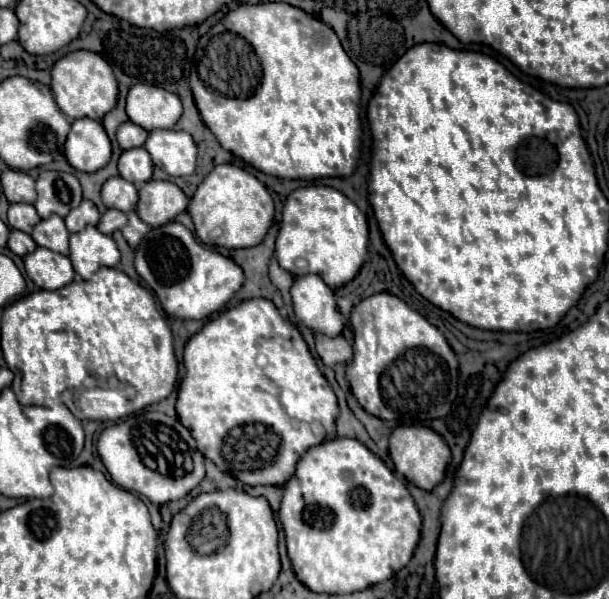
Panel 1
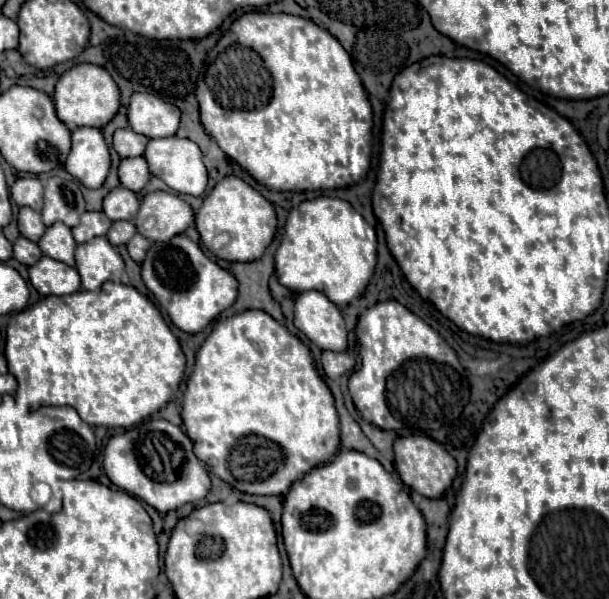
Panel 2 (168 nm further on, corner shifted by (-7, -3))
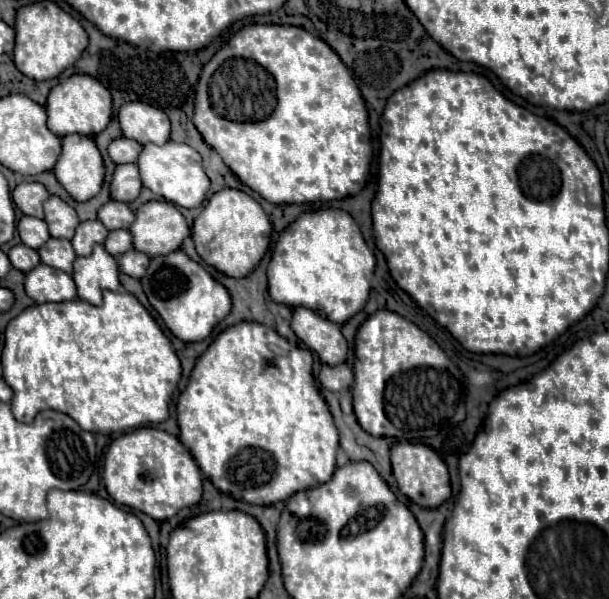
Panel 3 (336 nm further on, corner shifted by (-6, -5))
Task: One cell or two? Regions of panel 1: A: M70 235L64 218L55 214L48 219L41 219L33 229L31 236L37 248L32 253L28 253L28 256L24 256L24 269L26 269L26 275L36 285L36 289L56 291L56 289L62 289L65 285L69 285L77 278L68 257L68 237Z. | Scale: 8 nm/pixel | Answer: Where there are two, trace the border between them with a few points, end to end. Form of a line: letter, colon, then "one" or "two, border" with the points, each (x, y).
A: two, border (37, 247), (43, 246), (67, 256)

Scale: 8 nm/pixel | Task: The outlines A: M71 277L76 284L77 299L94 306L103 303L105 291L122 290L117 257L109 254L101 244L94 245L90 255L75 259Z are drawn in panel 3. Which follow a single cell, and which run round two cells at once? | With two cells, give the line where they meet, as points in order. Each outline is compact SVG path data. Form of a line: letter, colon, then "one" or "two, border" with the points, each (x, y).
A: one

